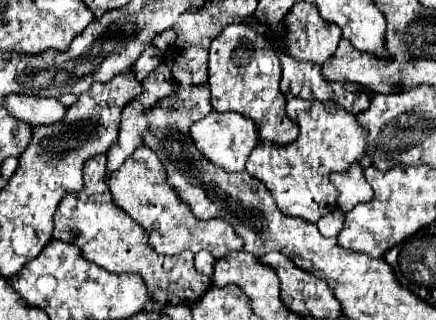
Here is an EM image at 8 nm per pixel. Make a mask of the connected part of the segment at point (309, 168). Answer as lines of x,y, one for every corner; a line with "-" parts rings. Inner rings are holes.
290,99
286,105
286,113
300,125
298,139
284,147
266,141
260,143
250,153
246,171
254,179
270,187
276,205
284,215
316,223
322,215
336,209
338,191
330,183
328,175
332,171
346,171
350,163
360,161
364,157
368,131
358,123
352,113
332,101
320,103
306,99

